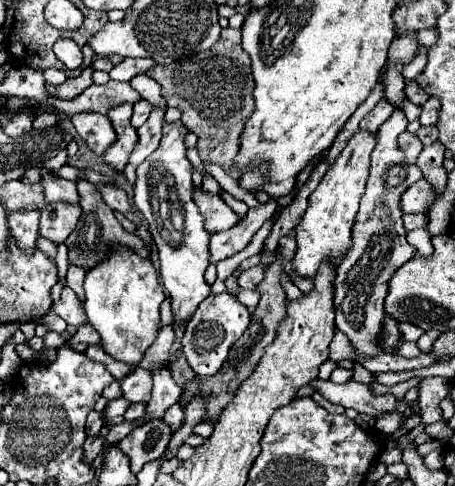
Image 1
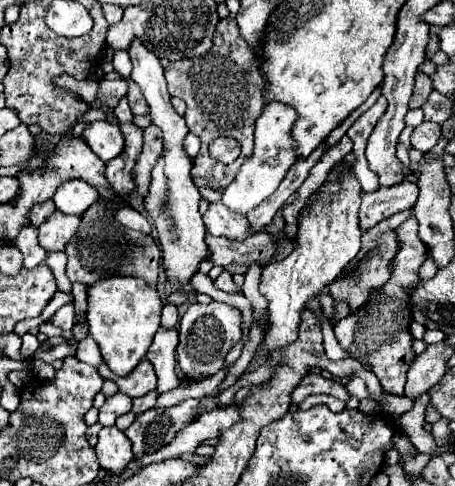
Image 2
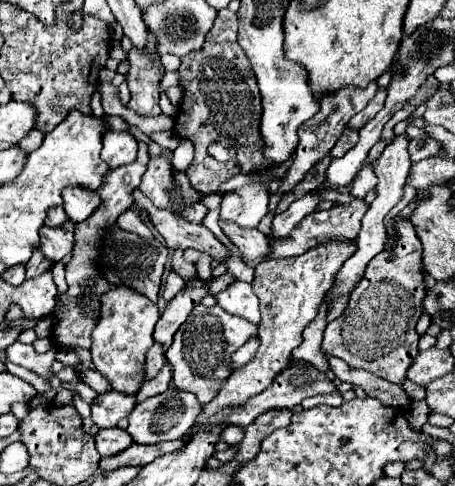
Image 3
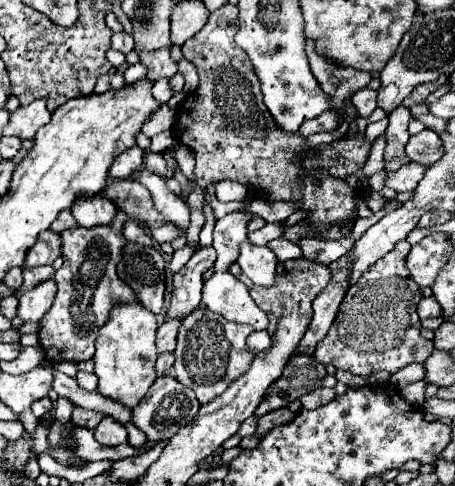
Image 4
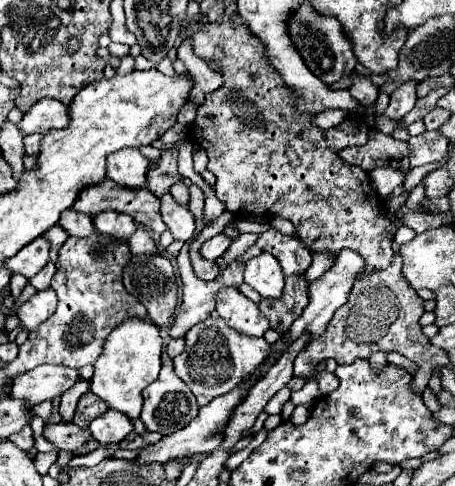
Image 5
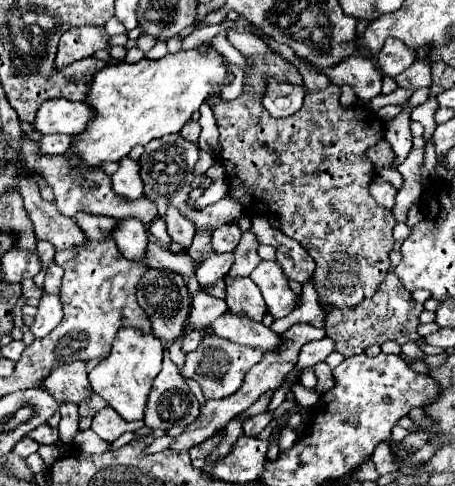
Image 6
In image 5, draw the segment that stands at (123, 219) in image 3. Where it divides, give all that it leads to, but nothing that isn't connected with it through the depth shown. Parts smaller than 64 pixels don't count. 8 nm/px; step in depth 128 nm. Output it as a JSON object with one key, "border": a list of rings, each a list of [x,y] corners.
{"border":[[[138,226],[136,232],[128,238],[128,246],[130,246],[130,252],[136,256],[136,254],[158,254],[158,248],[156,248],[156,242],[152,236],[148,236],[146,228],[144,226]]]}

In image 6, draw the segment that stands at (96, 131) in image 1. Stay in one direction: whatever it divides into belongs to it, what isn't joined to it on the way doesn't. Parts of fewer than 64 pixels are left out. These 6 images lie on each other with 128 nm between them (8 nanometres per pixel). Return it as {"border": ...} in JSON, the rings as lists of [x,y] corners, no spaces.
{"border":[[[128,156],[118,160],[118,170],[110,176],[112,178],[112,188],[116,194],[128,198],[128,200],[138,200],[142,196],[142,178],[140,178],[140,162],[132,160]]]}

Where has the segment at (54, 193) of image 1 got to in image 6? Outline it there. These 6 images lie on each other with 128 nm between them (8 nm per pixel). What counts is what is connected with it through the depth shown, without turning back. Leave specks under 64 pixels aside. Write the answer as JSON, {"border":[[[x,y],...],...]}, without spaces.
{"border":[[[134,218],[120,220],[112,230],[112,240],[120,248],[122,256],[142,262],[144,244],[148,244],[148,234],[144,224],[140,224],[140,220],[134,220]]]}

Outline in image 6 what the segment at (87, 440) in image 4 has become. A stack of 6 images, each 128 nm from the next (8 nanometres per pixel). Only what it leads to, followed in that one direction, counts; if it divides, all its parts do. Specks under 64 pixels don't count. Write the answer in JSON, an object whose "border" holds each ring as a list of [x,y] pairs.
{"border":[[[42,424],[36,430],[32,430],[30,436],[36,438],[38,444],[58,444],[58,440],[60,440],[58,438],[58,428],[52,428],[48,424]]]}

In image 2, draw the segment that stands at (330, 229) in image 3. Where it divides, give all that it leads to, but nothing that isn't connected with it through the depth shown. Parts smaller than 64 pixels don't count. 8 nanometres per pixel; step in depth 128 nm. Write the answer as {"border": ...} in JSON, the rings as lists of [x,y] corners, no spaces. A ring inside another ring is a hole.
{"border":[[[406,180],[392,188],[380,188],[376,192],[362,194],[360,206],[360,228],[368,230],[392,214],[412,210],[418,200],[418,184]],[[258,232],[248,240],[228,240],[222,236],[208,234],[210,262],[216,266],[228,266],[232,262],[250,266],[252,262],[268,262],[274,256],[274,240],[266,232]]]}

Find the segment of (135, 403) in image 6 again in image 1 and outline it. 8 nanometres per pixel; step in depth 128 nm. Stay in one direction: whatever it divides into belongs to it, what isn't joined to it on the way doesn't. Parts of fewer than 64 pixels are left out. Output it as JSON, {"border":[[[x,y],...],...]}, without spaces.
{"border":[[[114,246],[102,262],[98,262],[94,268],[86,272],[84,290],[84,310],[90,324],[102,336],[104,350],[112,358],[136,366],[142,360],[146,348],[158,336],[160,302],[166,298],[158,282],[154,264],[148,258],[142,258],[124,246]]]}

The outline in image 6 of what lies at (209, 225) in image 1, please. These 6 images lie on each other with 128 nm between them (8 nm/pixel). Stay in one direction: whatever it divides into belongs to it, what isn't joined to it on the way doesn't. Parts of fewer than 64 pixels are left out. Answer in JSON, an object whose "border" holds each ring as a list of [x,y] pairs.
{"border":[[[262,260],[250,274],[252,282],[260,288],[262,298],[268,306],[268,312],[274,318],[284,318],[294,310],[296,294],[288,286],[280,264],[276,260]]]}

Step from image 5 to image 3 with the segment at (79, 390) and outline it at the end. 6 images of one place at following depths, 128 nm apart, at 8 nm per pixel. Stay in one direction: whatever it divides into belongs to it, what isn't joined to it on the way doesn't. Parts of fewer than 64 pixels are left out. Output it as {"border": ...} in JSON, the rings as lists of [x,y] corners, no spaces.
{"border":[[[82,370],[84,372],[84,382],[90,386],[90,388],[94,388],[96,392],[108,392],[108,390],[112,390],[112,386],[110,386],[110,382],[100,374],[100,372],[94,372],[94,370]]]}

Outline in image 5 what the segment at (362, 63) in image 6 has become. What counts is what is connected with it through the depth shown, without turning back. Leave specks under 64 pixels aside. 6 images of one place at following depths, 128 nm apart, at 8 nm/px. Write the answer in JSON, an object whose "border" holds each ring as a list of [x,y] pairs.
{"border":[[[352,74],[352,88],[350,88],[350,94],[362,104],[362,106],[372,106],[378,98],[378,86],[374,86],[370,82],[370,78],[366,76],[358,76],[358,74]]]}

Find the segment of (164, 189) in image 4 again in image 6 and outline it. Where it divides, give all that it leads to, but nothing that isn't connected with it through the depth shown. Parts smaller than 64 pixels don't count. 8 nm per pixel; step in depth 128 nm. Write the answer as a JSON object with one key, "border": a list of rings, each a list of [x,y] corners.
{"border":[[[168,206],[164,222],[168,226],[168,234],[170,234],[172,242],[182,244],[184,248],[188,248],[192,244],[194,234],[196,234],[196,226],[186,216],[182,216],[174,206]]]}

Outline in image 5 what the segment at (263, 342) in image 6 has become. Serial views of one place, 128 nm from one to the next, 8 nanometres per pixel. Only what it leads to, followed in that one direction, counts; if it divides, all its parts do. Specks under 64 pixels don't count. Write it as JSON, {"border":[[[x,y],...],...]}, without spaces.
{"border":[[[234,286],[222,288],[216,294],[216,312],[232,328],[250,336],[262,338],[262,334],[270,328],[268,320],[258,312],[258,306],[252,304],[252,300],[248,300],[246,296],[242,296]]]}

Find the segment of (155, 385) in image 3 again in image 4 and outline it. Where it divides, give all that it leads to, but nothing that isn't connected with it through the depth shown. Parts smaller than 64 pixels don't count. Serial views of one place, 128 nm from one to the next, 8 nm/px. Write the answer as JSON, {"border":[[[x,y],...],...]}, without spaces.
{"border":[[[170,352],[168,354],[160,354],[158,362],[156,362],[156,378],[166,376],[168,370],[170,370],[170,366],[172,366],[172,354]]]}

